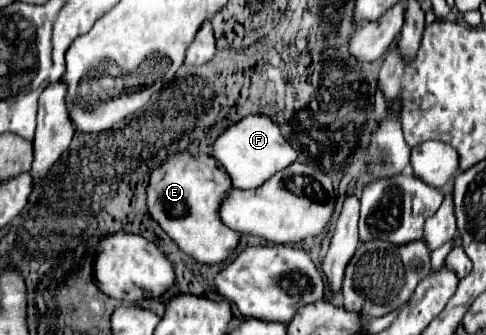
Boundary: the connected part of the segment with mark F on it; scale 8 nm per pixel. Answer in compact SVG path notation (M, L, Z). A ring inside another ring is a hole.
M248 115L224 129L212 145L212 157L224 167L232 179L232 185L238 189L254 189L276 171L296 161L294 149L286 143L280 129L266 115Z

